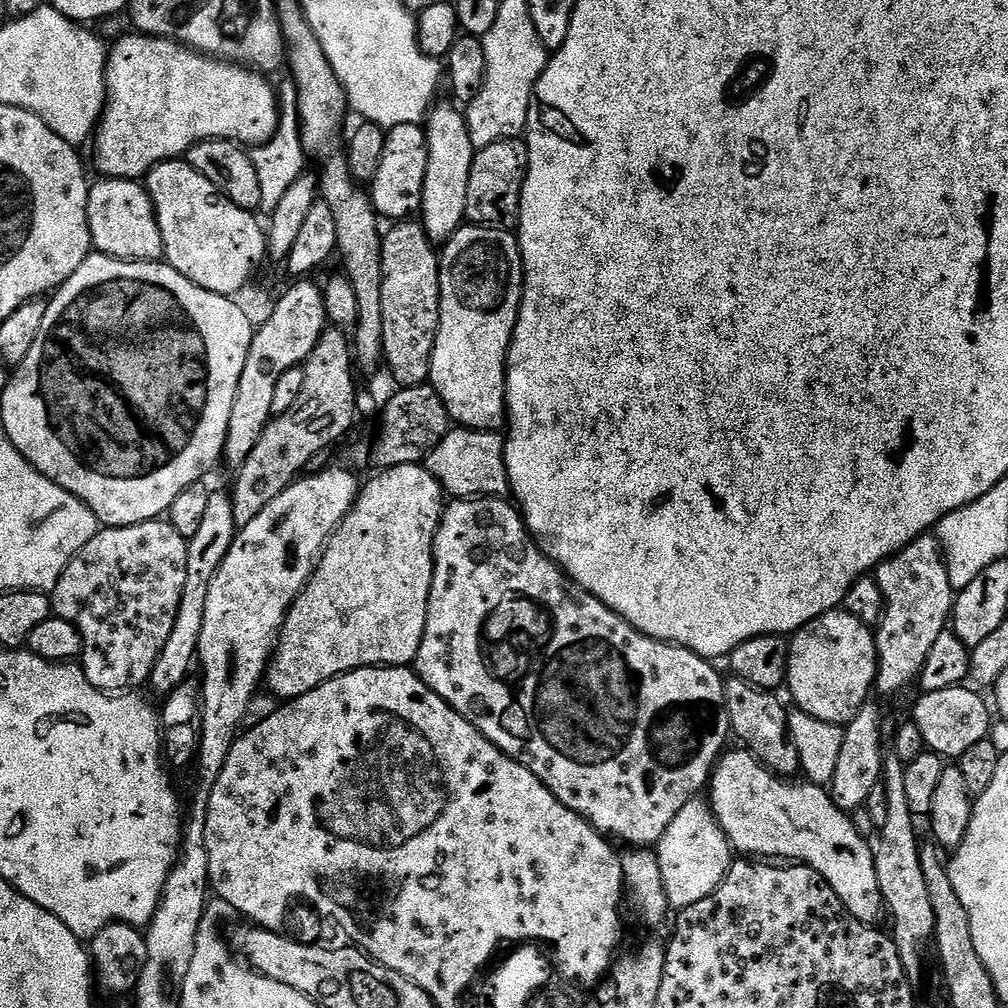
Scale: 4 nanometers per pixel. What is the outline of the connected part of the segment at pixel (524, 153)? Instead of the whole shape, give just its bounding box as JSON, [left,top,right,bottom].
[466,139,528,228]

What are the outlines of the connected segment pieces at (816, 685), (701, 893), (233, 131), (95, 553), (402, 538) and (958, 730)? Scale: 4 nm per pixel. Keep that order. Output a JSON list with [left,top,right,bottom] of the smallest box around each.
[[786,610,876,726],[654,798,734,910],[94,35,280,181],[50,519,188,694],[266,464,446,702],[911,686,994,758]]

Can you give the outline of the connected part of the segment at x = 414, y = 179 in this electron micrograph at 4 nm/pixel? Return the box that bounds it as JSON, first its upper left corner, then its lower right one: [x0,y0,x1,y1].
[370,124,428,222]

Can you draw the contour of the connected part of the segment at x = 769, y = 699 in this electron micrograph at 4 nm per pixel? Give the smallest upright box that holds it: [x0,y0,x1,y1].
[724,679,800,778]

